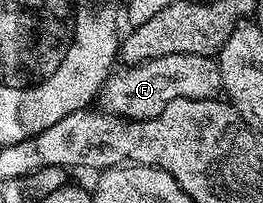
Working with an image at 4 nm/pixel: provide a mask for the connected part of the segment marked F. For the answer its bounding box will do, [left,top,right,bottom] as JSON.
[102,55,222,121]

